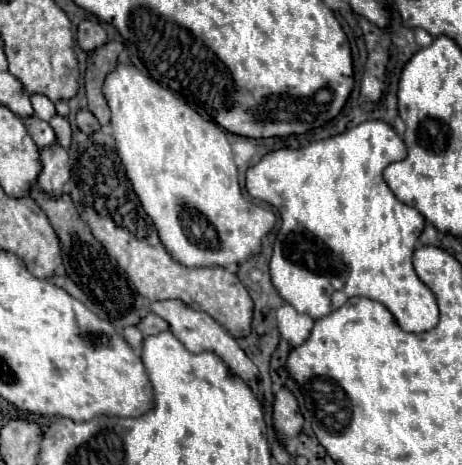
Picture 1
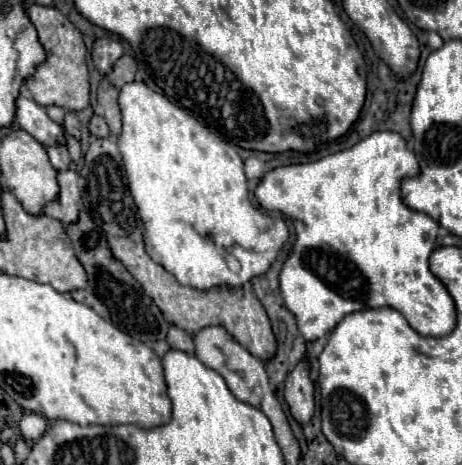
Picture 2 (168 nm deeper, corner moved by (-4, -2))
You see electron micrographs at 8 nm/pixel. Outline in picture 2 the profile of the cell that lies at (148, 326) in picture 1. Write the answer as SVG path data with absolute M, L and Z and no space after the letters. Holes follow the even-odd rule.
M169 326L169 332L167 332L167 338L165 340L167 340L167 344L171 348L177 348L177 350L183 350L183 352L191 352L193 354L193 338L185 330L181 330L177 326Z

